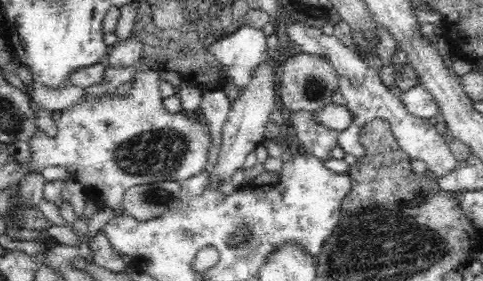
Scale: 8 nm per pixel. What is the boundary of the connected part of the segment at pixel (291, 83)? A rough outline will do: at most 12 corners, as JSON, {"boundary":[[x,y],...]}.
{"boundary":[[287,58],[279,84],[285,113],[331,104],[339,77],[327,59]]}

